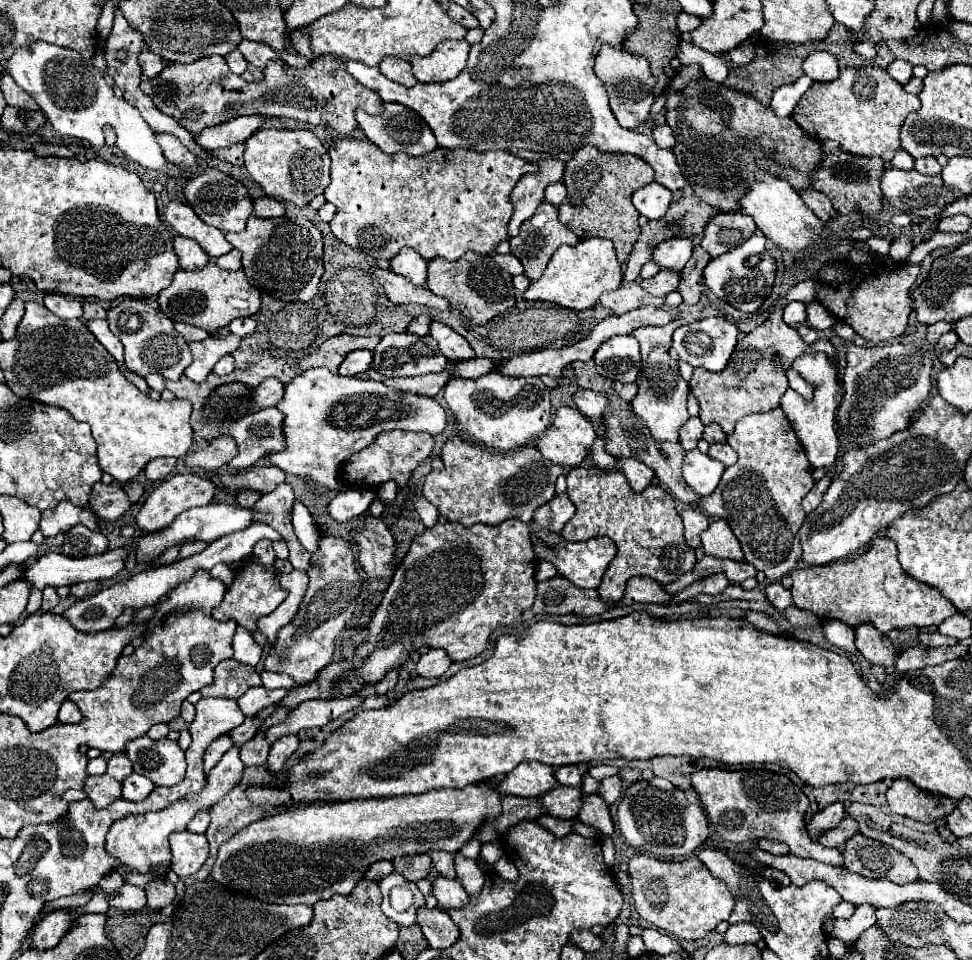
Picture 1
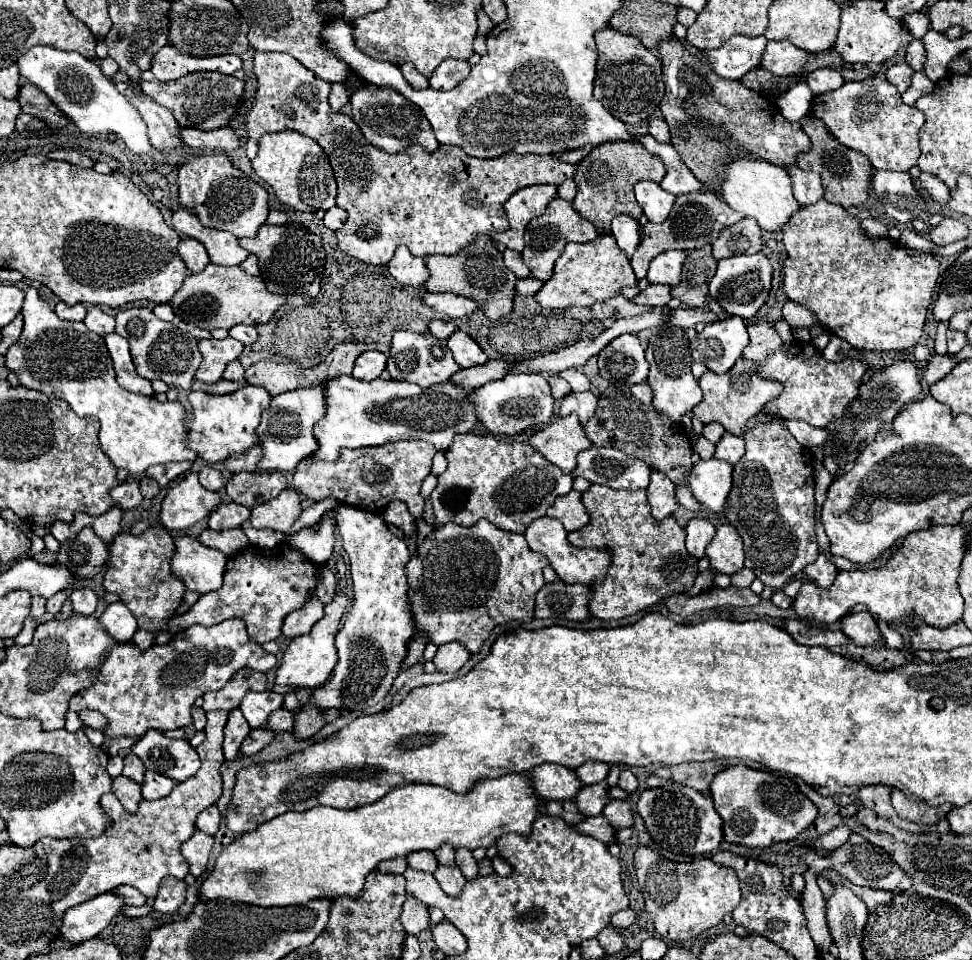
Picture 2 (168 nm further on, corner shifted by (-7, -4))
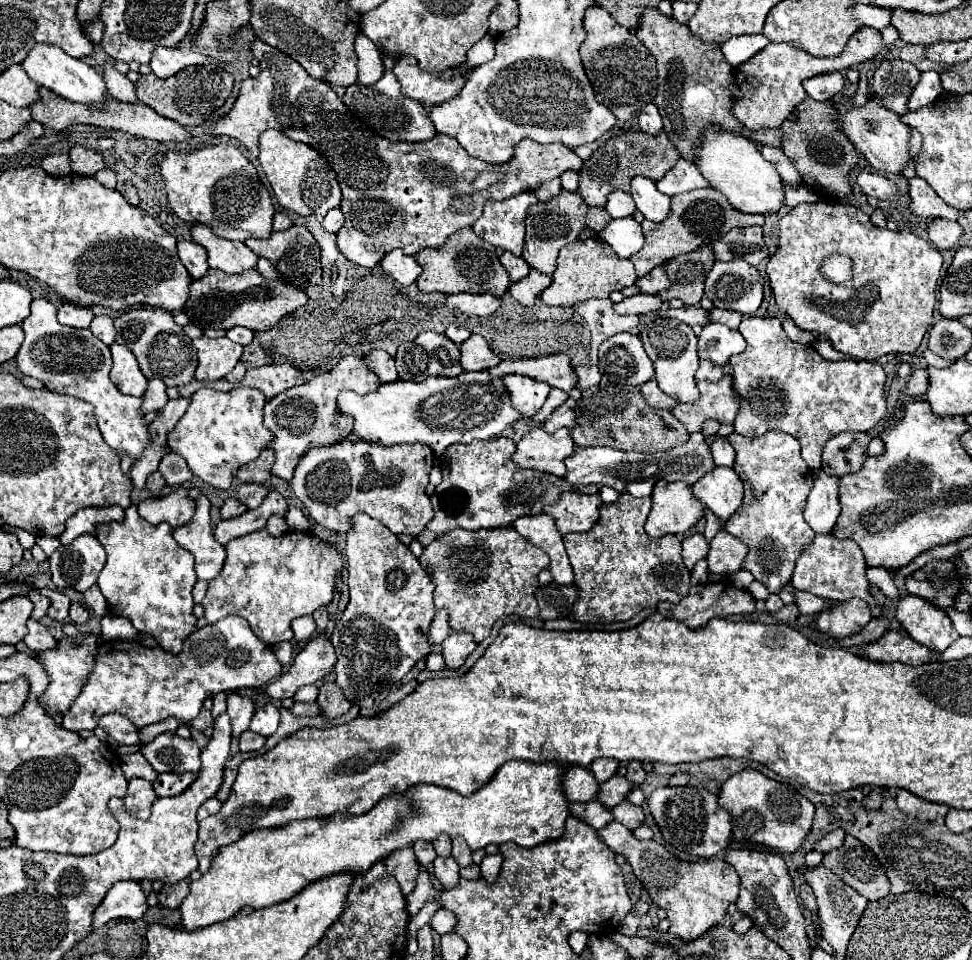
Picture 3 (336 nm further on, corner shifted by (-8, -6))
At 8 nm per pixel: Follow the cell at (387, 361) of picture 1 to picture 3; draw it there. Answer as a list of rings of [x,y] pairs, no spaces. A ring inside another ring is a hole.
[[[421,332],[413,342],[403,342],[395,362],[401,380],[423,382],[429,376],[457,376],[463,372],[459,364],[459,346],[439,332]]]

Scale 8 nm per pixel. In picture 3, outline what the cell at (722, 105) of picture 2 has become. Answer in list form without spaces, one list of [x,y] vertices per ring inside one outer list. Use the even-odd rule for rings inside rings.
[[[643,8],[635,34],[657,60],[655,106],[663,118],[663,132],[669,136],[685,160],[695,160],[699,134],[707,124],[717,124],[731,132],[743,134],[753,142],[771,146],[781,144],[781,130],[745,132],[743,126],[733,118],[729,108],[733,106],[733,100],[737,100],[739,92],[733,78],[733,66],[725,60],[717,44],[705,44],[703,40],[697,40],[689,32],[689,26],[663,16],[659,8]]]

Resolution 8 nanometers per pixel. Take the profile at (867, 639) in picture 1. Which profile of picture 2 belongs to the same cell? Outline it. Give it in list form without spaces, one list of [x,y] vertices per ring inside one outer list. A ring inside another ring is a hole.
[[[852,612],[842,618],[842,632],[856,644],[856,646],[876,646],[882,640],[878,622],[870,612]]]

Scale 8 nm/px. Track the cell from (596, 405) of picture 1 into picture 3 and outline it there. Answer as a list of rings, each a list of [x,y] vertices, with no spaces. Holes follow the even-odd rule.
[[[569,396],[565,404],[555,408],[551,416],[543,422],[545,432],[555,432],[559,428],[575,428],[575,398]]]

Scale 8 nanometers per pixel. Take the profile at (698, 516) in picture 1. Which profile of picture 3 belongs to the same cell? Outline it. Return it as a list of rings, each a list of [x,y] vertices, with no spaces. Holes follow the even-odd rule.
[[[693,534],[693,536],[687,536],[683,542],[681,542],[681,548],[683,548],[683,562],[689,570],[693,570],[693,566],[697,564],[697,560],[705,558],[707,552],[709,552],[709,544],[705,540],[703,534]]]

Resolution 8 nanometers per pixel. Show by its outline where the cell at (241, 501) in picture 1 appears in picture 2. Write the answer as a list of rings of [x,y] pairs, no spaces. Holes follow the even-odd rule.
[[[230,502],[230,504],[220,504],[208,520],[208,526],[216,532],[220,530],[228,530],[228,528],[238,528],[242,526],[246,520],[250,518],[250,508]]]

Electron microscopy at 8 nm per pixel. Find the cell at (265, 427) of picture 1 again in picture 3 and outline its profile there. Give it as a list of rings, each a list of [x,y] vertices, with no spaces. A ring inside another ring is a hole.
[[[349,354],[341,358],[341,362],[331,372],[319,374],[307,384],[289,388],[281,392],[281,396],[269,400],[265,404],[265,426],[275,434],[273,450],[277,460],[273,466],[273,476],[291,480],[293,470],[305,452],[309,452],[315,446],[331,446],[349,436],[349,428],[353,428],[353,420],[337,412],[339,392],[353,390],[357,394],[369,394],[375,392],[377,386],[381,386],[381,380],[365,364],[365,354]]]

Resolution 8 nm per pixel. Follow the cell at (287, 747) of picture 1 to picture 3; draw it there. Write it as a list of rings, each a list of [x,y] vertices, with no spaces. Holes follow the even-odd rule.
[[[323,682],[321,684],[317,704],[321,706],[321,714],[325,718],[337,718],[351,708],[349,700],[345,700],[341,688],[337,688],[335,682]]]

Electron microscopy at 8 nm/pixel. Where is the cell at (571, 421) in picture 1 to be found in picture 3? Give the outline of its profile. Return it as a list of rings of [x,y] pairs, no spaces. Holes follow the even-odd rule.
[[[543,428],[527,432],[521,442],[515,446],[513,462],[521,468],[541,470],[553,476],[565,476],[563,460],[575,452],[575,444],[569,428],[561,428],[553,434],[547,434]]]

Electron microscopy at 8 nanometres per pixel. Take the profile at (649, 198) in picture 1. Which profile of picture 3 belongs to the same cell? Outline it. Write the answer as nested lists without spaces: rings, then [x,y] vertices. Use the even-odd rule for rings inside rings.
[[[635,176],[631,180],[631,196],[637,204],[637,210],[651,222],[659,222],[669,214],[671,198],[661,194],[655,182],[645,176]]]

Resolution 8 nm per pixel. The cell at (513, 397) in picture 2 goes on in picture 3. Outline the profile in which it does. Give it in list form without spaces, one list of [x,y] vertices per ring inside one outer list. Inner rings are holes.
[[[505,376],[503,378],[507,390],[511,392],[513,406],[523,414],[523,416],[533,416],[539,412],[543,406],[549,386],[541,380],[533,380],[529,376]]]

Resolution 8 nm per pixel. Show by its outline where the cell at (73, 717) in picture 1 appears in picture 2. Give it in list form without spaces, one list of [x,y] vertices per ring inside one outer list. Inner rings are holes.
[[[80,710],[78,718],[82,720],[84,726],[90,726],[94,730],[100,730],[100,728],[106,726],[106,718],[100,712],[96,712],[96,710]]]

